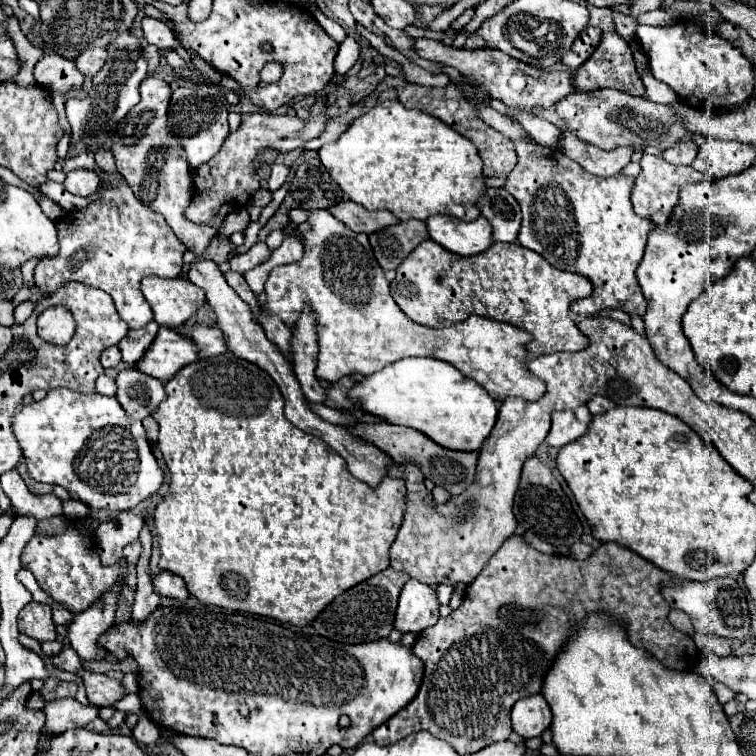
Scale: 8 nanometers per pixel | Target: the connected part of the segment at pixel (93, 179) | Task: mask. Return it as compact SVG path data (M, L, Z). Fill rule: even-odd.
M72 170L64 180L64 188L74 196L90 196L100 186L100 178L94 170Z

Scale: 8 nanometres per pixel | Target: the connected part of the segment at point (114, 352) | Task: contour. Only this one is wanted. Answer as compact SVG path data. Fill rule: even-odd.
M112 346L112 348L106 348L104 352L102 352L102 356L100 356L100 362L102 362L102 366L104 368L114 368L116 364L120 364L120 350L118 350L118 346Z

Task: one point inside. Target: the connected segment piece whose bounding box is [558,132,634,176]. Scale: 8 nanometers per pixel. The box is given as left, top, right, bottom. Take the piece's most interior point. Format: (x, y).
(599, 162)

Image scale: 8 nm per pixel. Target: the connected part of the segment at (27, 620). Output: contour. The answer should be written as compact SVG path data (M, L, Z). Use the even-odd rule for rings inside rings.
M34 600L26 604L24 610L18 614L18 630L38 642L56 640L56 626L52 622L50 606Z

